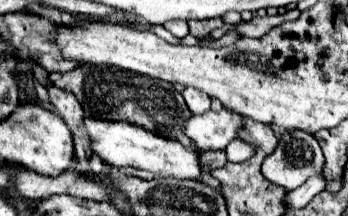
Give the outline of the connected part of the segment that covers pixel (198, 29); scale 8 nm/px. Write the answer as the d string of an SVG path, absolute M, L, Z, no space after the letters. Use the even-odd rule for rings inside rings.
M212 18L212 20L190 20L188 26L190 26L190 34L192 36L210 36L212 30L216 30L216 28L222 26L222 20L220 18Z

